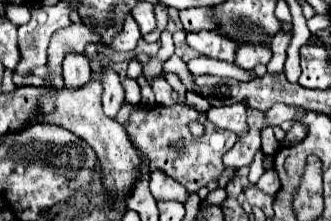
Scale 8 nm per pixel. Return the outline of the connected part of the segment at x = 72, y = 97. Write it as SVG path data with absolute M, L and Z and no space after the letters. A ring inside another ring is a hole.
M90 80L84 88L78 88L78 90L62 88L62 92L54 90L52 94L56 98L56 108L52 112L48 112L46 116L42 116L44 122L62 126L62 128L74 132L76 136L80 136L82 140L86 140L88 144L92 144L92 148L98 152L98 160L102 164L104 186L114 194L128 196L130 172L138 166L138 156L136 156L136 148L132 146L132 140L130 140L126 128L120 122L110 120L102 112L102 102L100 102L102 82L100 80Z

